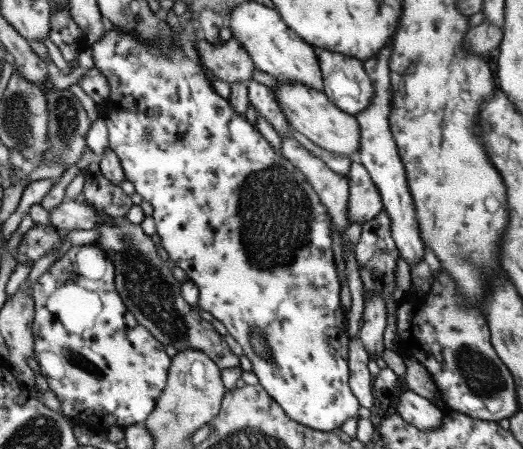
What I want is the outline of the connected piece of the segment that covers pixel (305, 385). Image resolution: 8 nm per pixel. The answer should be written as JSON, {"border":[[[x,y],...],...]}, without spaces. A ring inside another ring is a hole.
{"border":[[[189,19],[185,24],[185,28],[181,29],[181,32],[177,32],[173,25],[173,21],[171,21],[171,27],[173,27],[173,36],[169,36],[169,38],[165,38],[165,40],[161,40],[161,38],[157,38],[157,40],[141,40],[135,32],[125,32],[125,30],[120,30],[115,26],[113,23],[109,23],[108,21],[108,29],[105,37],[102,40],[99,40],[94,46],[92,46],[92,57],[94,60],[94,66],[99,68],[99,71],[102,71],[105,77],[108,77],[108,84],[110,84],[111,88],[111,96],[108,99],[112,103],[112,112],[105,117],[106,125],[108,125],[109,130],[109,141],[110,141],[110,148],[116,152],[116,155],[120,158],[122,162],[122,167],[125,170],[127,179],[133,183],[135,187],[135,192],[140,194],[146,201],[152,204],[154,211],[153,211],[153,218],[156,222],[156,239],[159,241],[163,248],[168,252],[170,256],[170,260],[175,263],[176,266],[180,267],[186,275],[188,276],[189,280],[196,284],[199,290],[199,301],[198,306],[201,308],[202,312],[207,315],[208,317],[214,317],[218,321],[220,321],[224,326],[226,326],[228,333],[240,344],[243,352],[248,358],[248,360],[253,365],[253,372],[256,374],[259,382],[264,385],[264,388],[271,393],[273,397],[275,397],[275,401],[278,404],[283,405],[284,410],[288,413],[288,416],[292,417],[294,420],[298,420],[302,424],[308,425],[310,428],[314,428],[316,430],[324,430],[326,432],[330,432],[332,430],[337,430],[346,422],[346,420],[350,420],[350,418],[359,418],[359,414],[361,408],[363,407],[360,404],[360,400],[354,394],[350,384],[350,365],[348,363],[349,360],[349,352],[350,352],[350,343],[351,339],[348,336],[348,324],[346,324],[346,318],[348,318],[348,314],[344,311],[344,314],[340,312],[340,302],[342,302],[342,296],[340,296],[340,276],[338,276],[338,266],[336,266],[336,254],[334,254],[334,250],[332,250],[332,219],[331,213],[327,209],[327,205],[323,203],[323,200],[320,198],[316,189],[311,185],[311,181],[307,179],[307,176],[303,173],[302,169],[298,169],[296,165],[292,164],[292,162],[282,154],[276,154],[276,150],[272,148],[272,144],[258,132],[256,126],[252,126],[248,120],[246,120],[244,115],[240,115],[240,113],[236,113],[236,109],[232,108],[230,102],[226,98],[222,98],[222,96],[218,96],[216,92],[214,92],[214,88],[212,88],[212,84],[210,84],[210,80],[208,80],[208,76],[206,76],[206,72],[204,72],[204,68],[206,68],[206,64],[203,63],[202,56],[199,55],[199,48],[195,45],[195,36],[199,34],[202,29],[197,22],[197,19]],[[253,330],[259,330],[263,334],[265,341],[267,342],[267,346],[269,346],[269,352],[271,352],[272,362],[270,360],[266,360],[266,357],[261,357],[254,348],[251,339],[251,332]]]}

